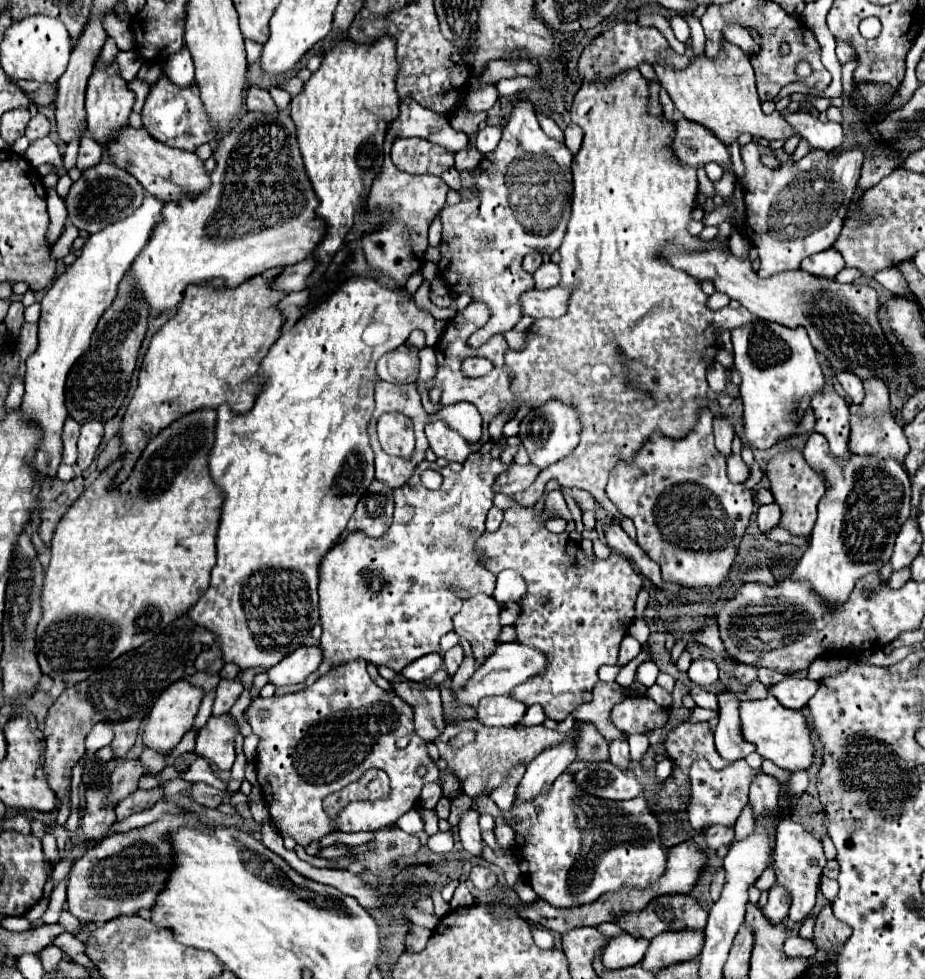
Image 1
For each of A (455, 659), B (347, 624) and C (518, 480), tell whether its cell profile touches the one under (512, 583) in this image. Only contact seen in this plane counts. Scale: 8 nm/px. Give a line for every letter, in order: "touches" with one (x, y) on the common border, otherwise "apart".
A: apart
B: touches (495, 585)
C: apart

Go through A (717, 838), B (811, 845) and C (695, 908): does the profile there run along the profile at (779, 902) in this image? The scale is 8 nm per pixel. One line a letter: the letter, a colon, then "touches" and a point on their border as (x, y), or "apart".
A: apart
B: touches (790, 896)
C: apart

